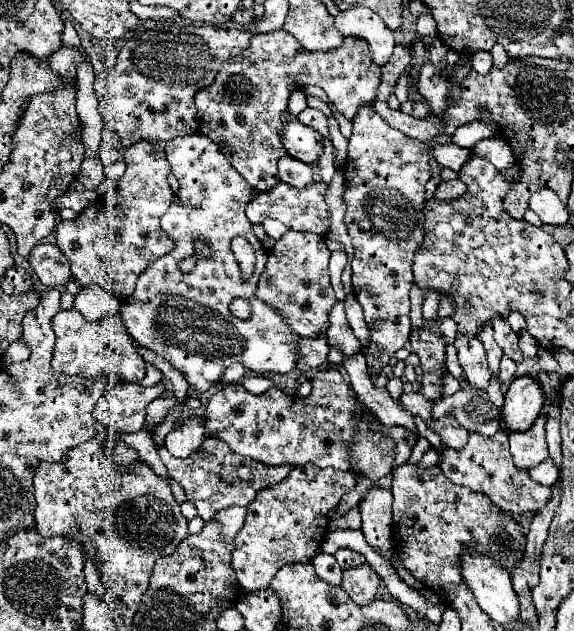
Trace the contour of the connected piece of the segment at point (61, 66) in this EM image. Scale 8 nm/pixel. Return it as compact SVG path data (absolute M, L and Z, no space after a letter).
M59 49L49 57L49 65L53 65L53 73L61 73L65 81L77 81L77 65L81 61L79 51L73 49Z

